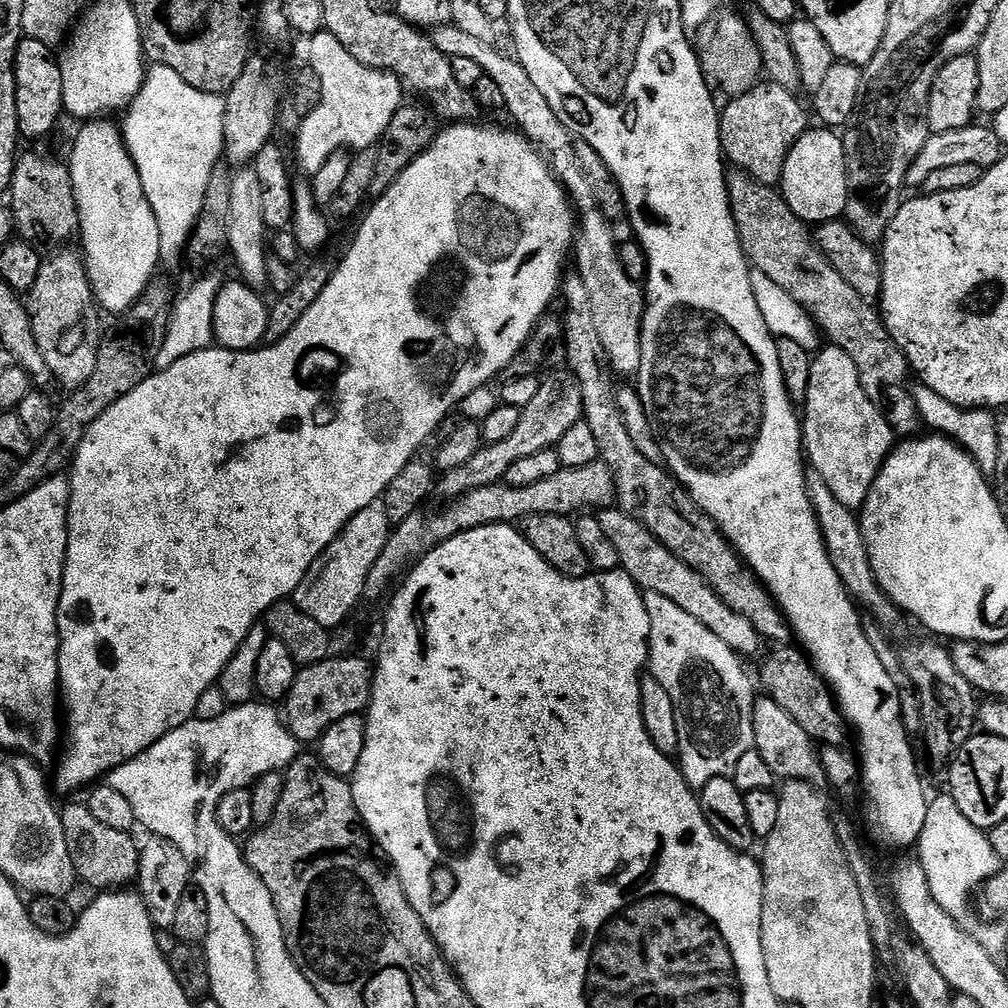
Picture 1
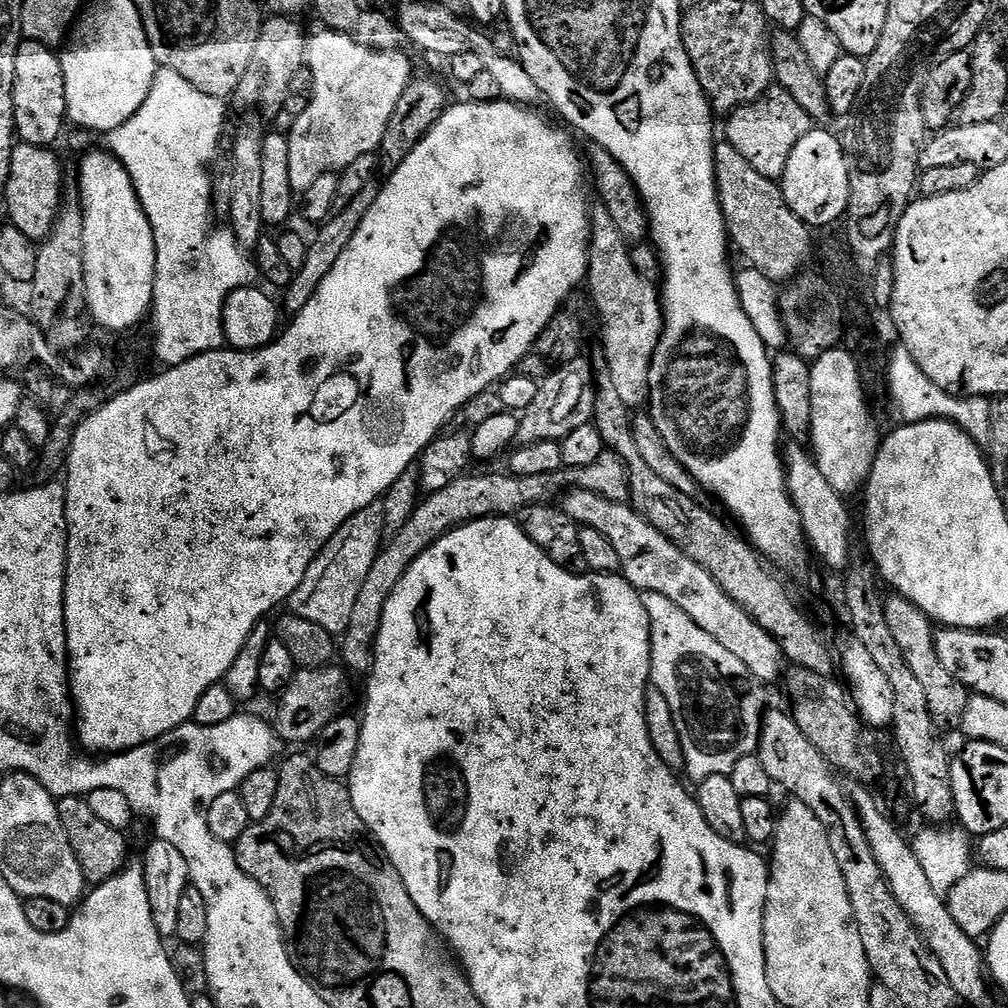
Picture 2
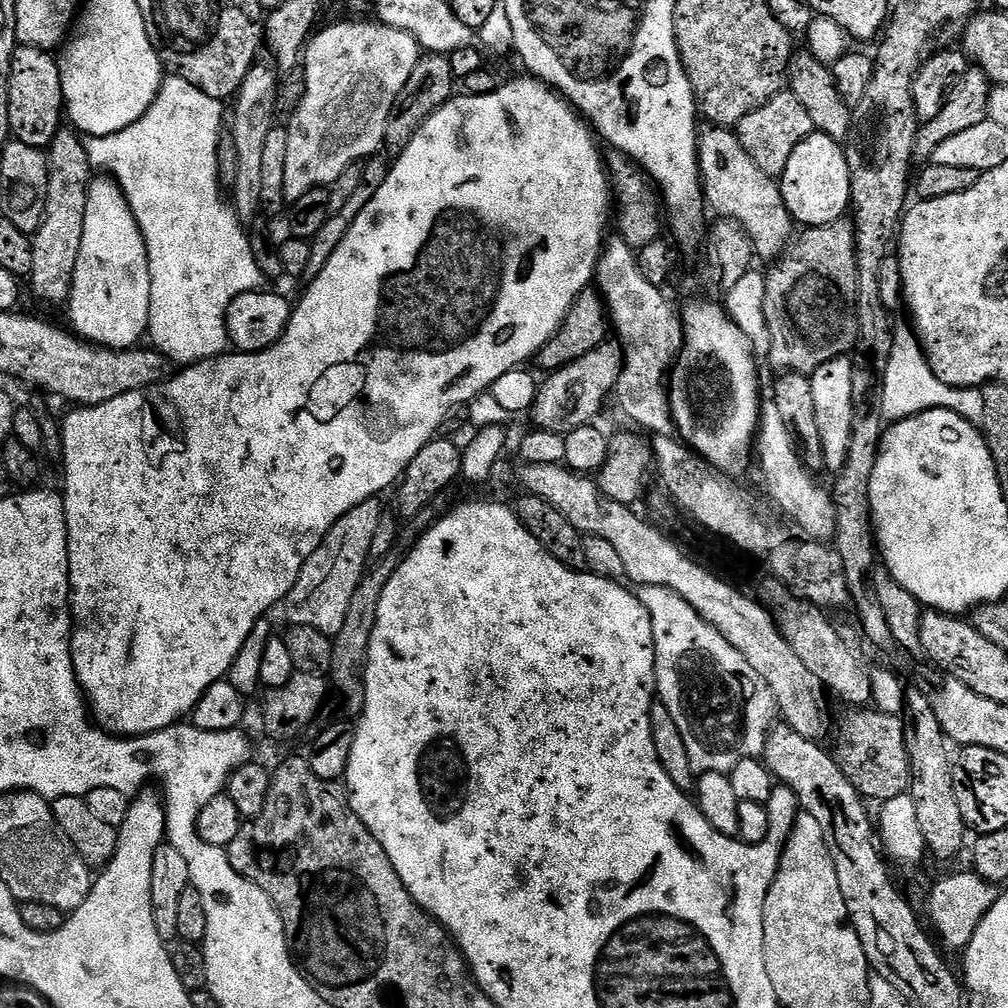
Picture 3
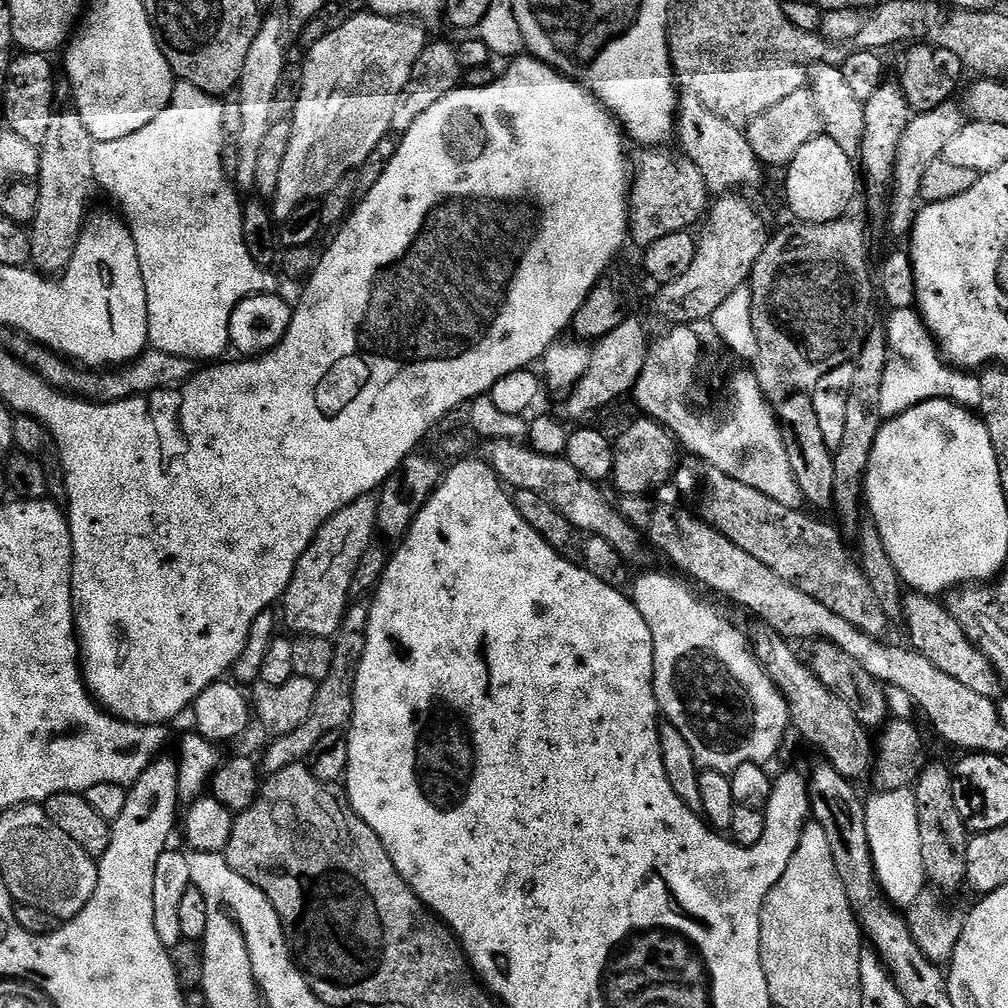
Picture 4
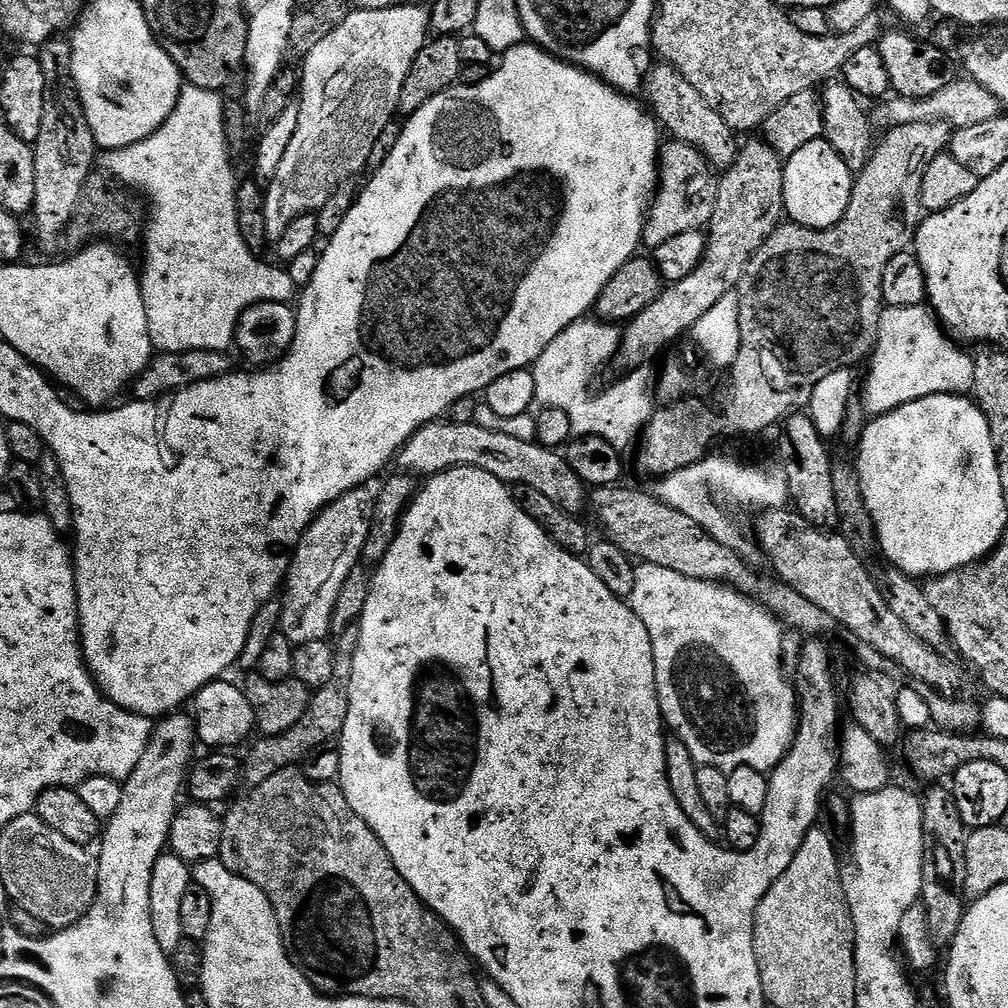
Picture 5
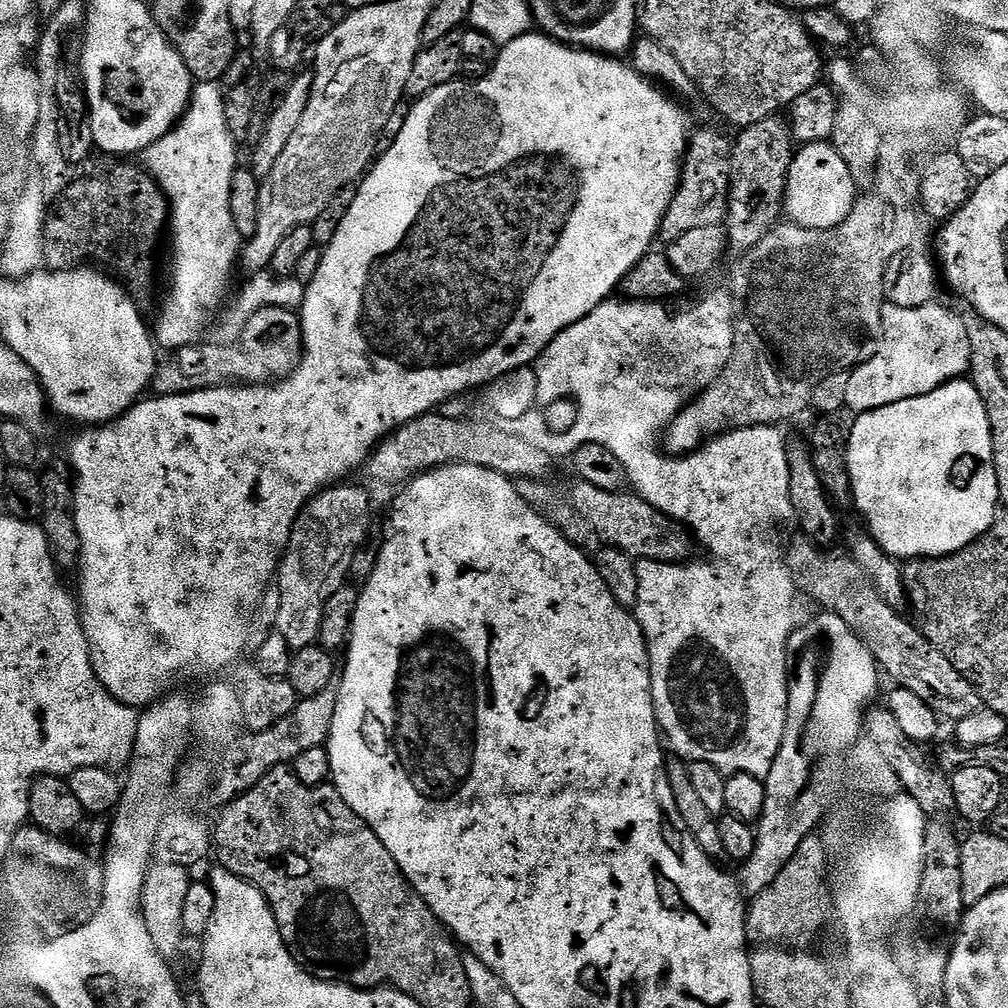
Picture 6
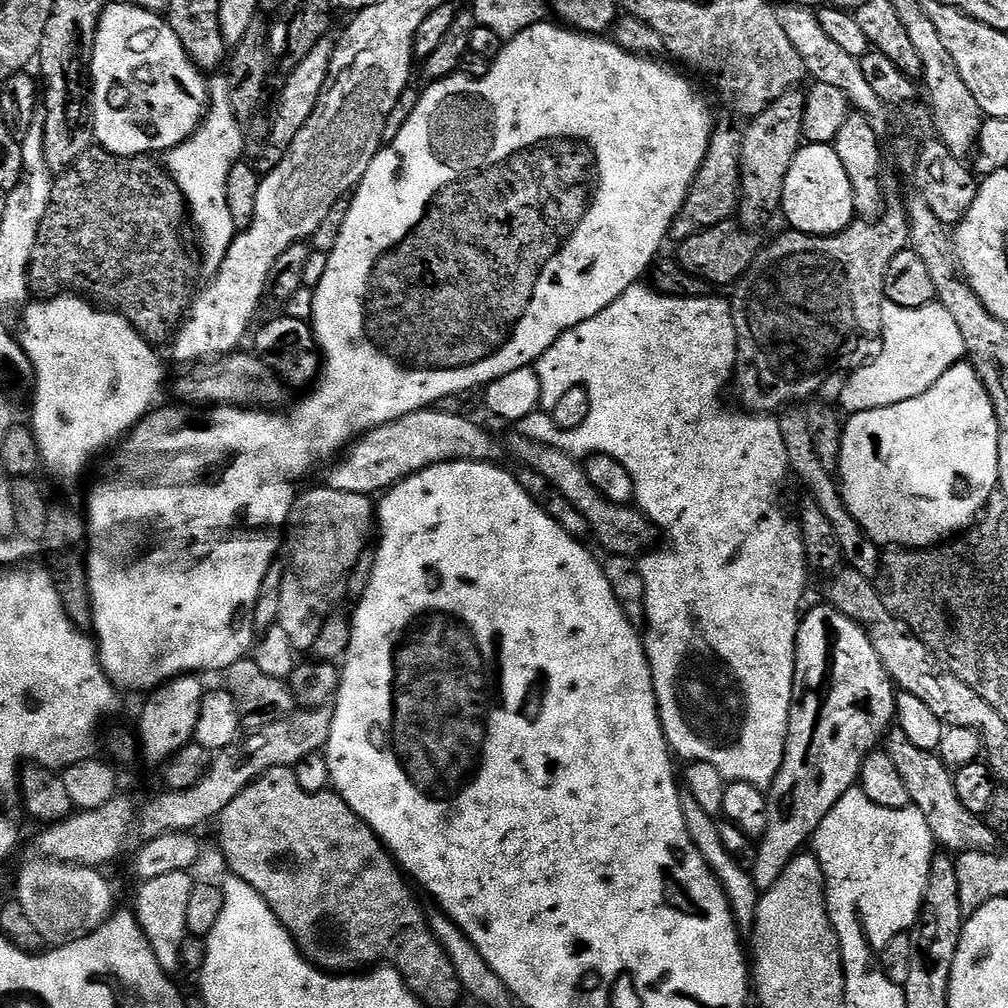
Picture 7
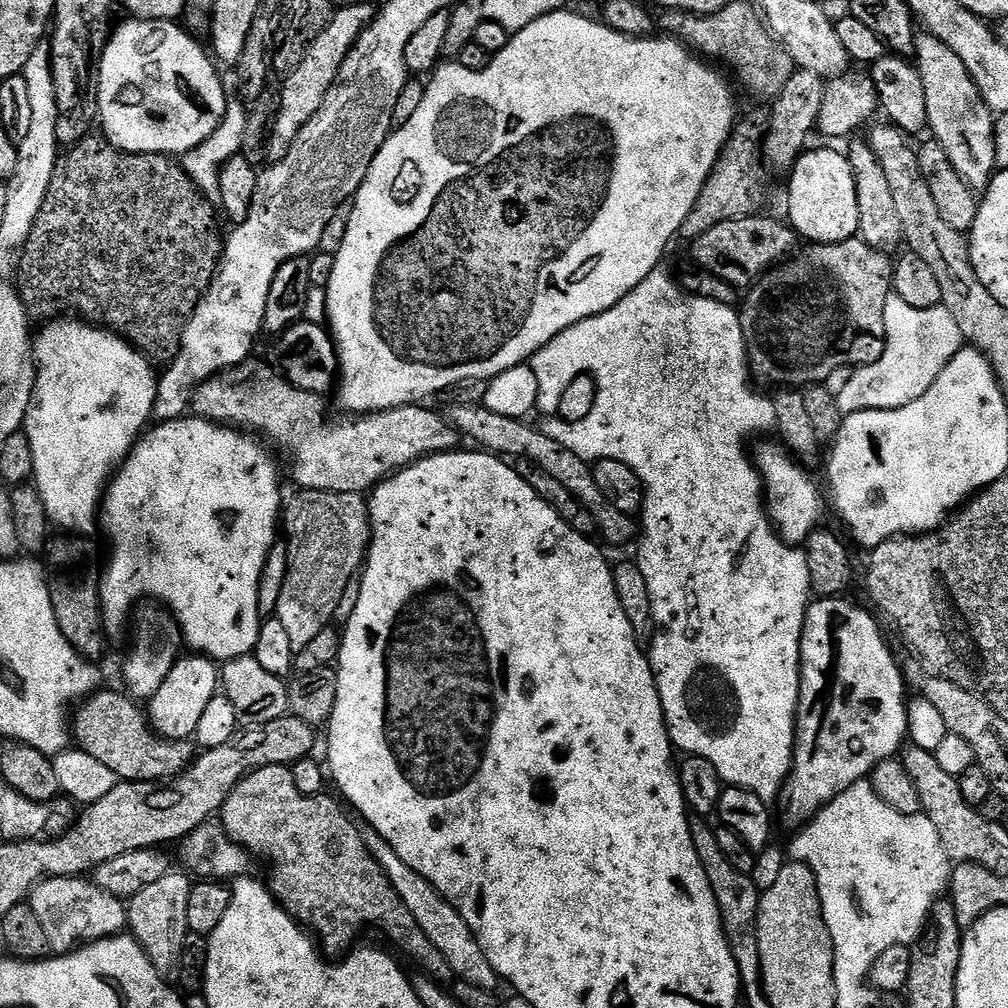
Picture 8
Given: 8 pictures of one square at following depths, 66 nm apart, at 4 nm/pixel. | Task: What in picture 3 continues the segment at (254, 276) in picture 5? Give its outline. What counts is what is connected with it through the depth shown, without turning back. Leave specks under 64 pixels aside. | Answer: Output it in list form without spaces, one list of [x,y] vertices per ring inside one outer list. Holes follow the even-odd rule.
[[[169,75],[161,83],[150,110],[126,130],[109,136],[89,136],[84,140],[88,160],[97,173],[107,174],[124,191],[126,202],[142,230],[150,266],[150,314],[147,339],[151,347],[176,366],[200,364],[229,351],[228,311],[230,302],[247,292],[255,292],[266,277],[254,262],[249,233],[236,216],[231,203],[220,197],[218,146],[225,105],[202,94],[190,82]]]

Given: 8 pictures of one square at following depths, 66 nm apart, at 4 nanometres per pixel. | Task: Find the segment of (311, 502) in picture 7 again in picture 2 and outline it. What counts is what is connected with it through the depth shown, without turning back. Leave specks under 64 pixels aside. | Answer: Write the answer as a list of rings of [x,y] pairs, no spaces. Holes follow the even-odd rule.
[[[380,502],[366,506],[355,512],[343,526],[332,535],[330,542],[310,562],[310,570],[306,570],[306,578],[294,590],[294,594],[286,601],[291,615],[306,618],[306,622],[314,622],[314,626],[322,626],[333,638],[339,637],[350,626],[350,614],[354,611],[354,602],[358,599],[358,590],[362,590],[362,582],[366,582],[366,574],[370,574],[370,566],[374,566],[376,555],[384,544],[383,540],[383,506]]]

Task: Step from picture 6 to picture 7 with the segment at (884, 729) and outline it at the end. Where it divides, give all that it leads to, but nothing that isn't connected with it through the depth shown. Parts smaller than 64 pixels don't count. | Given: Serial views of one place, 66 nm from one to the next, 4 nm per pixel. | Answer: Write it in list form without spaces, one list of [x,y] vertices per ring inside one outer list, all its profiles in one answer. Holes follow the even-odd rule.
[[[899,726],[889,728],[882,748],[894,762],[895,769],[906,786],[911,807],[917,808],[924,815],[932,831],[932,839],[937,845],[942,844],[946,847],[943,849],[952,854],[983,852],[997,847],[998,837],[988,825],[987,819],[976,816],[970,810],[966,810],[966,806],[962,806],[953,769],[949,768],[936,752],[918,750],[918,746],[914,746],[914,742],[906,738]]]

